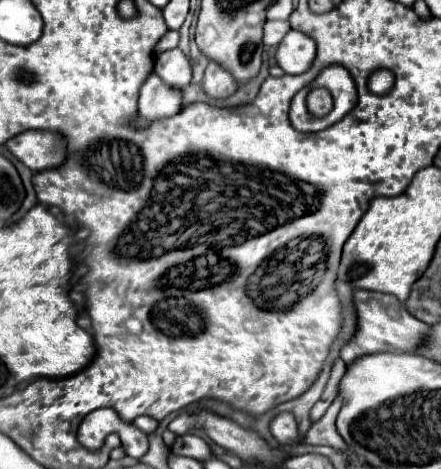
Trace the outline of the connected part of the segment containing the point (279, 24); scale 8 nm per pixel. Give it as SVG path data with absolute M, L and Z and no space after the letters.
M267 20L263 26L263 44L265 46L277 46L283 36L289 32L289 22L285 20Z

